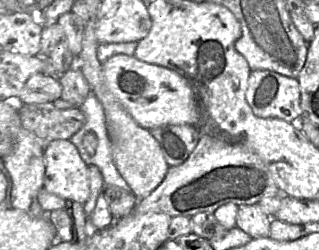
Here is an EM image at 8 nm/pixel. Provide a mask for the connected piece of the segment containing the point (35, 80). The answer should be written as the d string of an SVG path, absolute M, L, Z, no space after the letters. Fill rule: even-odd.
M51 73L33 75L22 88L18 100L22 104L41 104L54 102L62 95L58 77Z

